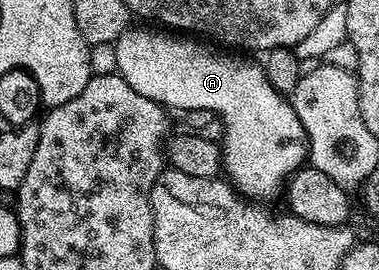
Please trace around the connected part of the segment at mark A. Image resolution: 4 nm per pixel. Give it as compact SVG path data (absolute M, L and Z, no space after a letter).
M129 28L119 41L114 43L119 65L118 74L134 90L141 92L141 96L149 96L149 100L159 103L164 108L170 108L172 111L173 109L208 110L208 115L222 121L223 170L231 185L244 198L267 200L263 198L273 197L278 190L280 193L287 178L309 158L305 128L301 128L301 120L297 120L297 112L291 107L290 101L272 88L258 61L246 62L243 58L234 58L231 55L234 53L224 52L222 49L210 50L209 47L202 46L203 42L194 37L176 36L171 32L162 34L162 29L155 29L157 30Z

